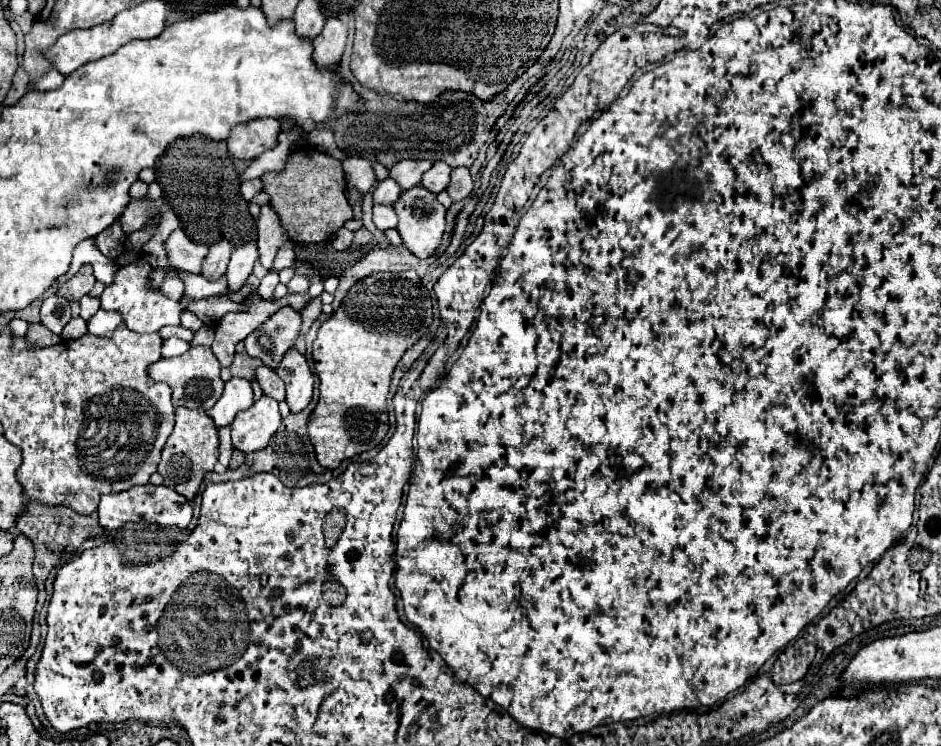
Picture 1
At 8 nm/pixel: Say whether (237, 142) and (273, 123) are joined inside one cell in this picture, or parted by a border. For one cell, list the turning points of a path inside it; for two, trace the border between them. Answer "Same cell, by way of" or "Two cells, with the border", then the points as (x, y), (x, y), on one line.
Same cell, by way of (252, 128)

